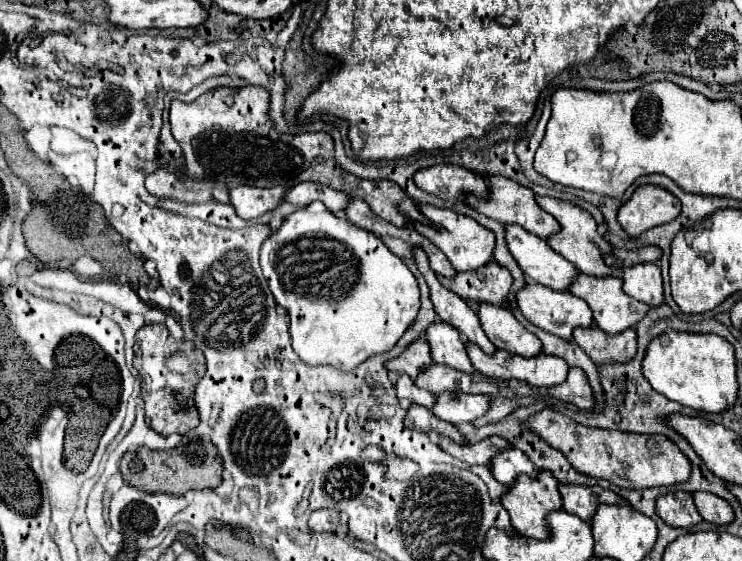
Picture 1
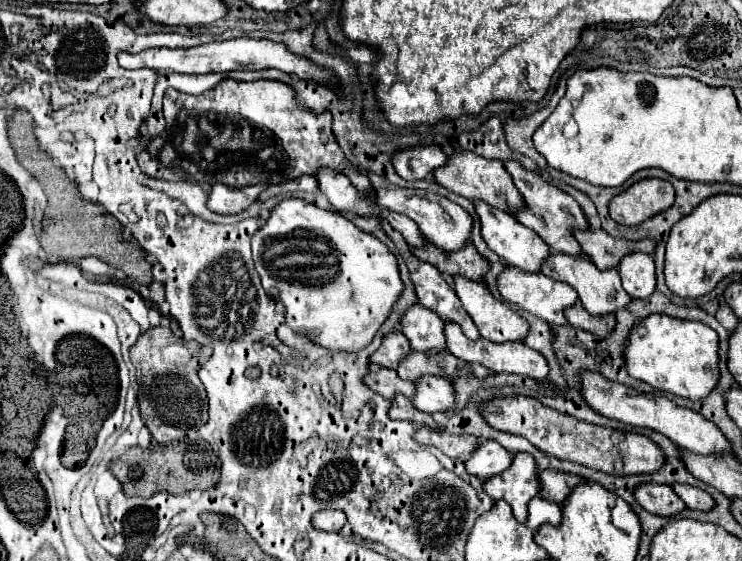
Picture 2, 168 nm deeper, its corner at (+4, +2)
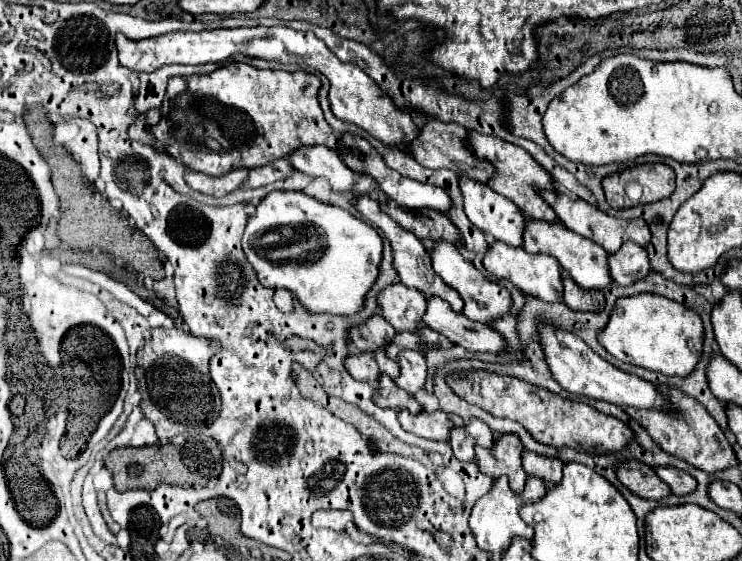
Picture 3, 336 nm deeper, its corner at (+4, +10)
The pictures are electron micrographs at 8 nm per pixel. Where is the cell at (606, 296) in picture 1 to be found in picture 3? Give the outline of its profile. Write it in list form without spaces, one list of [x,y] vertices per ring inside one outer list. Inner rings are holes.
[[[527,219],[527,229],[525,229],[525,245],[523,249],[527,253],[545,253],[551,255],[559,261],[559,265],[571,275],[571,279],[587,291],[603,291],[605,287],[613,285],[613,277],[609,271],[609,263],[607,263],[607,253],[603,247],[595,245],[591,239],[583,239],[577,233],[569,231],[567,227],[563,227],[561,223],[549,225],[547,221],[533,221]]]

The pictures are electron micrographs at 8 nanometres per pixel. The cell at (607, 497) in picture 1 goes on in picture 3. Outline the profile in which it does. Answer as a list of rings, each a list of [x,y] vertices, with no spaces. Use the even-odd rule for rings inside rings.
[[[523,451],[523,469],[527,475],[543,479],[547,485],[557,485],[561,481],[563,463],[553,457],[541,457],[531,451]]]

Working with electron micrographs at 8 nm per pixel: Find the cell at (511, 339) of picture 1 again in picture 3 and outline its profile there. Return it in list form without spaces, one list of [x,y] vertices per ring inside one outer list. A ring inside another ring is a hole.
[[[437,241],[437,243],[433,245],[433,249],[431,249],[431,259],[433,259],[433,269],[437,271],[437,275],[439,275],[449,287],[453,287],[453,289],[461,295],[461,299],[465,301],[465,307],[463,307],[465,317],[489,325],[489,323],[493,323],[495,319],[501,319],[505,313],[511,311],[513,301],[511,301],[509,291],[507,291],[505,287],[501,287],[501,285],[489,281],[487,277],[483,277],[483,275],[475,269],[475,265],[467,263],[467,261],[459,255],[459,251],[457,251],[455,245],[447,245],[447,241]]]

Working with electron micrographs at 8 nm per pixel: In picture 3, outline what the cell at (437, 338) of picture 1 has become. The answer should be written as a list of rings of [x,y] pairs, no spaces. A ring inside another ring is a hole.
[[[401,283],[389,285],[379,295],[383,317],[395,327],[395,331],[415,331],[423,325],[427,299],[417,289],[407,289]]]

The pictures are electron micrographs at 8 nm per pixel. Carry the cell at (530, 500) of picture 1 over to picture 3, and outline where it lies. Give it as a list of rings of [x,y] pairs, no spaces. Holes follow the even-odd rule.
[[[501,435],[493,449],[487,451],[483,447],[477,447],[477,465],[479,471],[499,479],[501,475],[505,475],[509,479],[509,487],[513,489],[513,493],[521,493],[525,487],[525,471],[523,471],[523,463],[521,463],[521,455],[523,455],[523,445],[519,441],[519,437],[515,435]]]

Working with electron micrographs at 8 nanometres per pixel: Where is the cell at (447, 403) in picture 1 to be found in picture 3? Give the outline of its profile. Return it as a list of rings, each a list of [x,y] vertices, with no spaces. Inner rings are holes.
[[[403,351],[399,355],[399,367],[401,367],[401,375],[399,379],[395,379],[395,383],[407,391],[409,395],[415,395],[419,389],[425,387],[427,381],[427,363],[423,353],[419,351]]]

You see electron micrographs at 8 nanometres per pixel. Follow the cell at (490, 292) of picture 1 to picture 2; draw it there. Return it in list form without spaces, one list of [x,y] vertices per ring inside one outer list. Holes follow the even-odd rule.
[[[427,241],[427,249],[411,249],[411,253],[419,257],[421,261],[429,261],[431,265],[435,265],[441,273],[447,273],[449,277],[459,273],[467,279],[483,281],[485,273],[489,271],[489,263],[483,261],[483,257],[477,253],[473,243],[463,245],[463,251],[459,253],[439,253],[439,249],[435,249],[431,241]]]

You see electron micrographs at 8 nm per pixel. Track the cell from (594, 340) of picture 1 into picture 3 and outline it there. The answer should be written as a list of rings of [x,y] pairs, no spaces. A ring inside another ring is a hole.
[[[565,277],[563,285],[565,285],[563,301],[571,309],[575,309],[575,311],[593,311],[593,313],[601,313],[605,309],[603,293],[587,293],[585,289],[579,289],[579,285],[575,285],[575,281],[571,281],[571,277]]]

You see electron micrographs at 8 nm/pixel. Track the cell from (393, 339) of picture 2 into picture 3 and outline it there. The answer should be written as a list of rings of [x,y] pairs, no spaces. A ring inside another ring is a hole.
[[[381,315],[371,317],[357,329],[351,329],[351,341],[359,351],[375,351],[387,347],[395,337],[395,329]]]

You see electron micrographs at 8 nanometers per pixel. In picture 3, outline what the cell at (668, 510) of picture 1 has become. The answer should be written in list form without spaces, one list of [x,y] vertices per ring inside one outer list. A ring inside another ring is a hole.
[[[627,461],[627,465],[619,465],[617,469],[619,481],[635,495],[643,499],[665,499],[671,495],[671,489],[667,483],[663,483],[655,469],[639,463],[639,461]]]

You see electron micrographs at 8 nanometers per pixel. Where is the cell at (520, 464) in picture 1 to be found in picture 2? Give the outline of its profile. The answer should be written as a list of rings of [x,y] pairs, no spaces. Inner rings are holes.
[[[485,441],[471,453],[471,459],[465,463],[465,469],[469,475],[475,475],[479,479],[493,477],[497,473],[503,473],[513,461],[513,455],[503,449],[497,441]]]

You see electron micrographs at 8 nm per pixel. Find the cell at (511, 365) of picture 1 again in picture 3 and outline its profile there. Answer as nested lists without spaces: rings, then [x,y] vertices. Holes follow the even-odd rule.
[[[427,297],[427,317],[423,317],[423,321],[427,327],[445,335],[451,343],[461,345],[467,351],[499,355],[507,349],[507,339],[501,333],[489,325],[467,321],[467,317],[459,313],[455,315],[451,305],[439,297]]]

